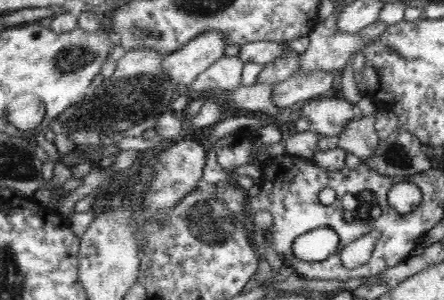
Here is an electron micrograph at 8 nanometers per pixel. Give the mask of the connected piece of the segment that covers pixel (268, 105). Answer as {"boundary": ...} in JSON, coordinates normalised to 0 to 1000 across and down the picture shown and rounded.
{"boundary":[[[597,277],[563,287],[541,283],[520,300],[482,303],[486,320],[471,330],[491,350],[502,350],[516,373],[532,363],[592,370],[617,393],[628,367],[610,327],[610,303],[617,287],[597,283]]]}

